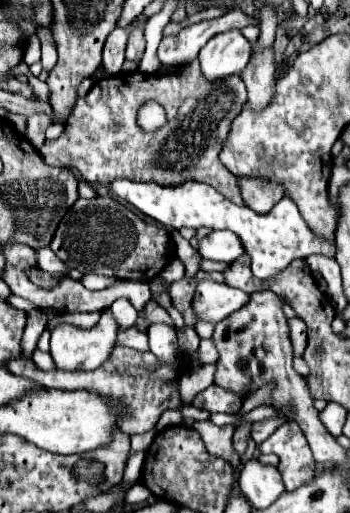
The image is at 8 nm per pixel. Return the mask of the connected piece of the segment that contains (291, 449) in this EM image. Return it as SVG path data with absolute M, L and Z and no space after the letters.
M287 421L259 446L263 454L279 456L279 472L289 492L315 478L315 460L309 444L295 421Z

